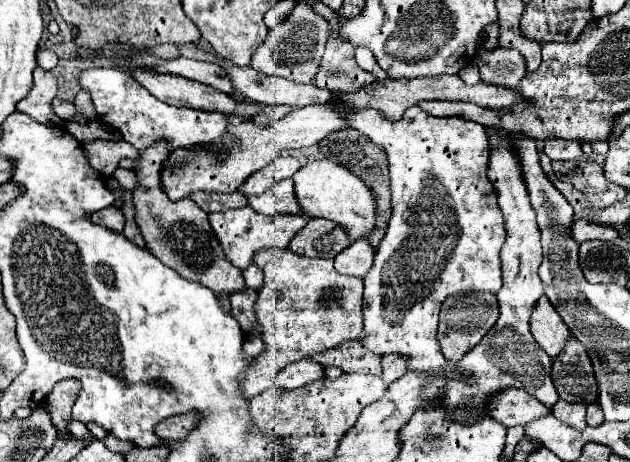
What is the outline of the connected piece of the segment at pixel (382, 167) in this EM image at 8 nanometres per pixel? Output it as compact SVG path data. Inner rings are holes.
M344 128L344 130L332 132L318 146L320 146L320 152L326 158L336 160L338 164L346 166L350 172L354 172L356 176L360 176L360 180L364 180L364 184L368 184L370 188L374 188L374 196L376 196L376 204L378 204L378 210L376 210L378 218L376 218L376 232L372 232L372 236L368 238L368 242L376 248L376 244L380 244L380 240L384 238L388 216L390 216L390 180L388 180L386 152L378 144L374 144L370 138L366 138L360 132L356 132L354 128Z

